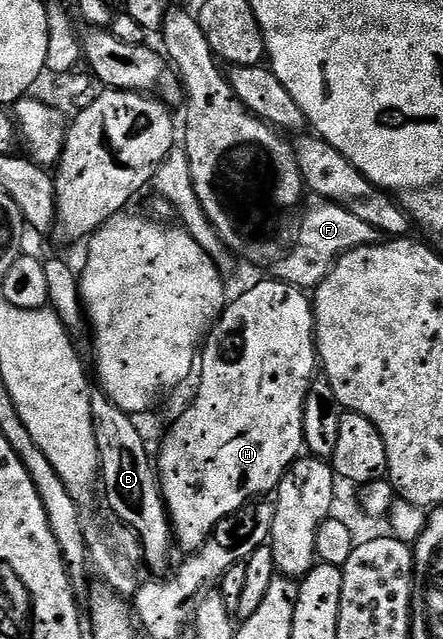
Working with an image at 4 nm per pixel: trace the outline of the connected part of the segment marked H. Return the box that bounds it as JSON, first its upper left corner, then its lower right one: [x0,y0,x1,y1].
[158,277,318,553]

